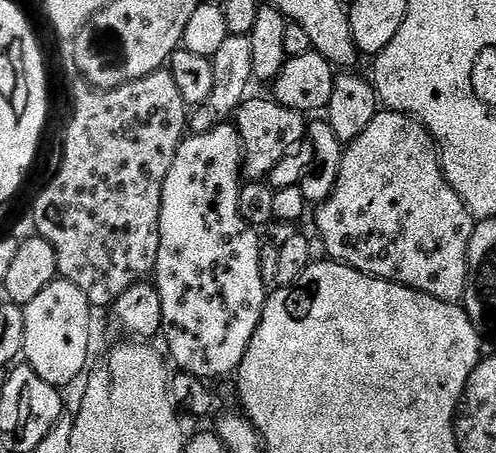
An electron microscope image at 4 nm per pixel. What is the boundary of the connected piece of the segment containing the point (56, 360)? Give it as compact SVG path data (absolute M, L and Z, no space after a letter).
M61 278L44 286L39 296L32 298L32 302L28 302L22 308L24 314L22 356L28 367L36 370L36 374L40 374L40 378L44 378L48 386L66 390L78 375L81 377L87 371L91 363L90 312L92 313L92 306L84 290Z

